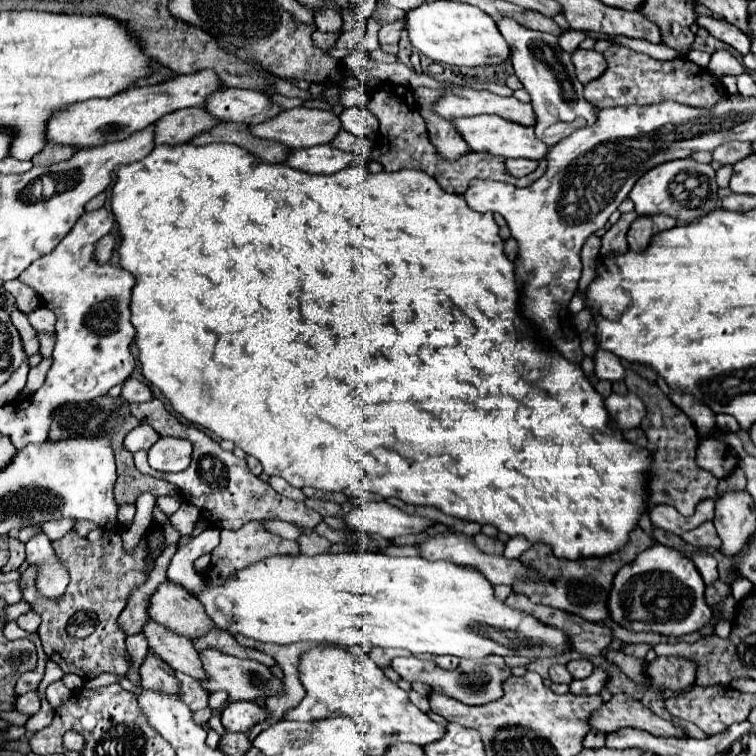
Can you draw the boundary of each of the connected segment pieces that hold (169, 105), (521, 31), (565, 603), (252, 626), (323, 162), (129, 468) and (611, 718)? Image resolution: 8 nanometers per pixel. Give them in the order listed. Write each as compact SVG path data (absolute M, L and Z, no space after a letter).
M207 69L195 75L179 75L177 79L153 87L129 87L107 99L89 99L83 103L73 103L51 115L51 119L47 121L45 139L49 145L71 145L75 149L101 147L105 143L123 141L123 137L131 137L133 133L149 127L159 117L171 111L203 105L205 97L217 89L221 89L221 83L217 75Z
M503 19L497 23L497 27L511 47L515 75L523 83L525 91L531 95L531 105L537 117L537 123L533 125L535 135L551 149L573 131L593 125L597 119L597 109L585 101L583 85L575 77L575 67L569 53L559 49L557 35L529 31L513 19Z
M635 529L631 533L631 539L627 543L627 547L619 553L613 555L605 555L605 557L597 557L597 559L583 559L583 561L563 561L557 559L549 547L545 545L533 545L531 549L527 549L519 559L527 565L531 565L533 569L541 571L543 575L543 583L533 583L533 581L517 581L513 585L513 591L525 593L531 601L541 603L541 605L551 605L557 609L565 609L569 613L577 613L579 617L587 619L587 621L603 621L609 617L607 613L607 597L609 597L609 587L613 581L613 575L619 571L619 567L623 567L625 563L633 561L643 549L647 549L653 541L643 533L643 529Z
M209 527L205 529L201 535L193 537L185 547L179 547L177 552L171 559L175 569L167 569L167 571L173 571L173 577L171 581L175 583L181 583L191 595L195 595L203 605L205 605L205 611L209 615L209 619L213 621L215 627L223 629L223 631L229 631L233 635L243 635L243 637L251 637L255 641L263 641L263 643L277 643L277 645L289 645L289 643L299 643L299 641L311 641L311 643L333 643L333 645L341 645L345 649L358 645L362 648L363 652L369 653L374 647L393 647L393 649L407 649L409 653L413 655L421 655L421 653L433 653L433 655L457 655L457 657L467 657L467 659L479 659L479 657L485 657L489 653L493 655L523 655L531 661L535 659L543 659L543 657L553 657L553 655L561 655L567 651L567 635L563 635L563 631L557 631L555 627L545 627L543 623L539 623L535 617L531 615L525 615L517 609L509 609L505 603L497 601L495 595L493 595L493 585L479 573L479 571L473 571L473 569L465 569L465 567L459 567L455 563L449 563L449 561L427 561L423 557L391 557L391 555L383 555L383 553L355 553L355 551L349 551L349 553L325 553L325 555L271 555L267 559L261 559L261 561L255 561L243 569L239 569L231 579L227 579L227 583L223 585L209 585L205 583L205 579L193 569L194 561L201 557L203 553L211 553L219 543L219 529L215 527Z
M315 145L309 149L293 149L287 159L283 161L285 165L305 171L305 173L317 173L317 175L331 175L341 169L345 169L355 155L333 149L329 145Z
M127 417L127 423L111 437L111 447L115 451L115 463L117 463L117 483L115 483L115 503L135 503L137 495L143 491L149 491L153 495L175 495L179 489L163 479L155 479L149 475L143 475L135 465L133 465L133 455L123 447L123 437L139 425L135 417Z
M625 693L613 695L607 703L603 703L601 709L591 713L591 719L587 719L587 723L603 733L617 731L621 727L637 727L653 735L685 735L681 727L657 717L641 701L635 701Z

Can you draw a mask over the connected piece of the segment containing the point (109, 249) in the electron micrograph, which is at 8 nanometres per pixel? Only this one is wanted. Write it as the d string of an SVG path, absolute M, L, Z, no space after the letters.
M107 234L97 242L95 258L98 263L106 263L111 259L116 242L117 239L112 234Z

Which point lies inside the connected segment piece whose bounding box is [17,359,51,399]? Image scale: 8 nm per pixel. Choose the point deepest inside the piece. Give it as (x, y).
(37, 374)

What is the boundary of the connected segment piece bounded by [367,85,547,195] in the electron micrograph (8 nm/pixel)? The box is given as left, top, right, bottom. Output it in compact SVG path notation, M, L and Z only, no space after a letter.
M379 85L373 95L371 101L367 105L367 109L377 117L377 121L381 123L381 145L377 151L377 161L383 165L385 171L401 171L401 169L419 169L425 171L427 175L431 175L439 187L447 193L455 193L455 195L463 195L469 189L469 183L473 179L485 179L485 181L503 181L503 183L511 183L515 187L527 187L533 181L537 181L545 171L547 171L547 159L539 161L539 167L525 175L523 179L515 179L505 171L503 165L503 157L495 157L489 153L467 153L457 161L445 161L441 159L433 145L429 143L429 135L425 129L425 121L419 115L419 109L415 105L413 93L407 87L401 85Z

